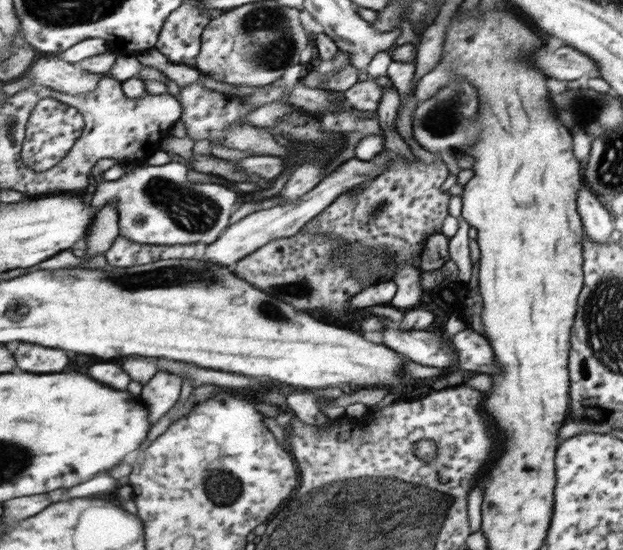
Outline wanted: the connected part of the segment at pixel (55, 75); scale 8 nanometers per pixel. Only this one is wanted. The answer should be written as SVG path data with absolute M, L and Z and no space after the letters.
M38 54L36 62L26 72L38 84L72 95L94 93L102 80L102 75L90 73L79 64L62 60L61 54Z

